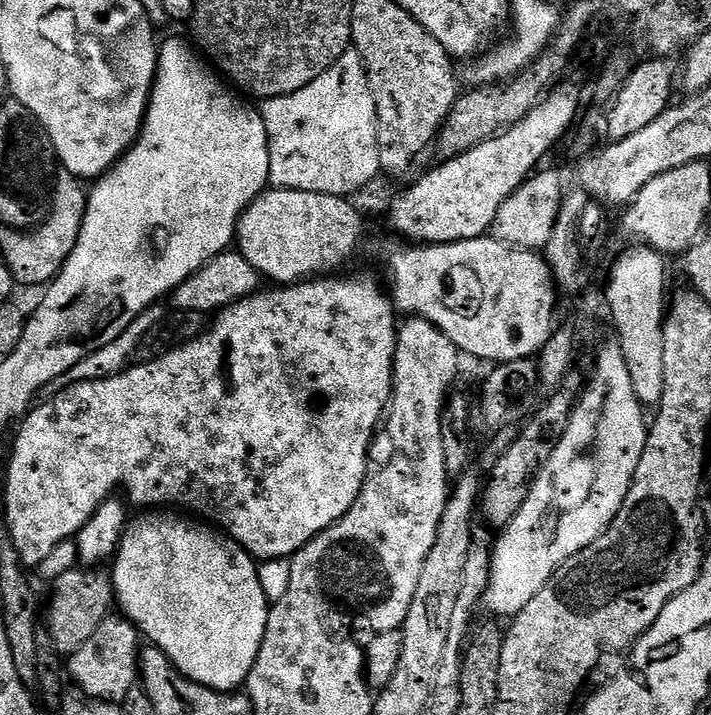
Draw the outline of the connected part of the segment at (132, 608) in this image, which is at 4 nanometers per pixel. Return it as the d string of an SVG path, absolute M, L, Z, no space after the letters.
M156 510L151 514L140 514L137 520L135 517L128 527L125 528L124 536L120 540L120 548L116 551L114 563L111 565L113 568L110 568L110 579L114 589L115 603L118 605L119 611L136 625L137 629L142 633L143 639L149 645L161 648L170 658L170 662L187 680L193 680L196 684L212 688L215 692L235 693L245 687L250 670L258 658L258 650L262 646L262 638L266 634L270 602L262 590L260 569L252 555L237 540L233 540L231 536L223 531L217 530L207 523L197 522L187 515L184 515L185 517L171 516L168 512L171 511Z

